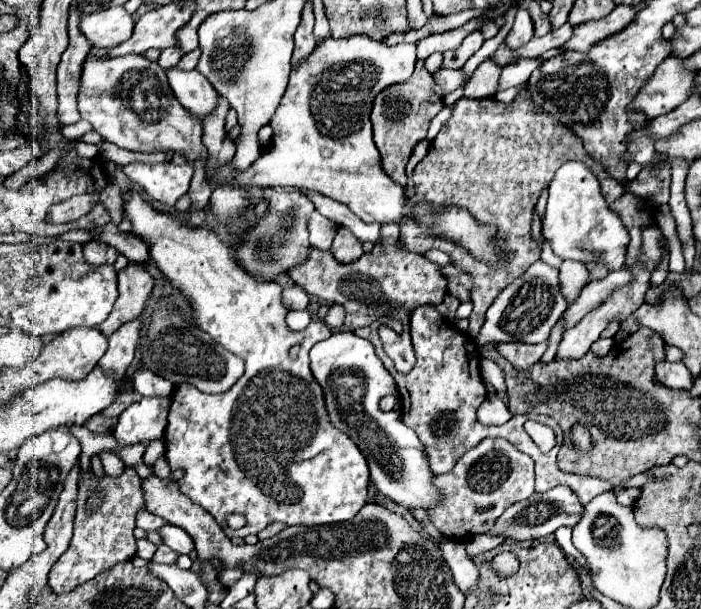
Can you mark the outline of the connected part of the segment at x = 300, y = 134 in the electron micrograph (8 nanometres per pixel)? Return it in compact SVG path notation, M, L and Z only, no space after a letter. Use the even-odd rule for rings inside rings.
M355 34L349 38L333 38L333 36L323 38L321 42L317 42L315 50L297 66L297 70L295 68L291 70L289 86L277 106L275 116L271 118L271 128L273 128L271 148L267 152L263 152L263 156L259 160L255 160L253 166L245 172L233 174L231 164L225 164L213 178L213 184L233 180L243 186L305 188L305 190L323 194L331 200L343 202L363 222L379 222L379 224L397 222L399 224L401 216L407 214L407 210L413 210L413 216L421 226L431 228L437 234L441 234L457 244L463 244L467 250L471 250L471 254L475 258L481 258L483 262L487 262L491 266L497 266L497 258L503 258L503 252L491 240L495 234L495 228L475 222L471 218L471 214L467 214L467 210L445 208L445 210L441 210L441 214L437 214L431 210L431 206L427 202L409 206L407 198L403 194L403 186L393 182L381 168L381 158L379 158L379 150L373 144L373 130L371 130L371 120L369 120L373 100L379 94L379 90L385 90L391 84L409 80L413 74L415 62L417 62L417 42L413 42L413 44L403 42L403 44L389 46L379 40L369 38L365 34Z

